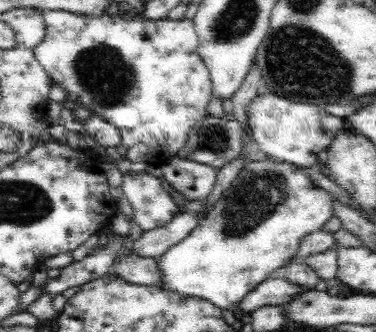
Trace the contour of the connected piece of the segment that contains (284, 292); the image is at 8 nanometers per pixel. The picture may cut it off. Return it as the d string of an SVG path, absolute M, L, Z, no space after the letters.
M279 273L265 279L252 291L249 291L236 305L240 313L251 314L260 307L282 305L297 293L303 292L299 287L288 283Z

